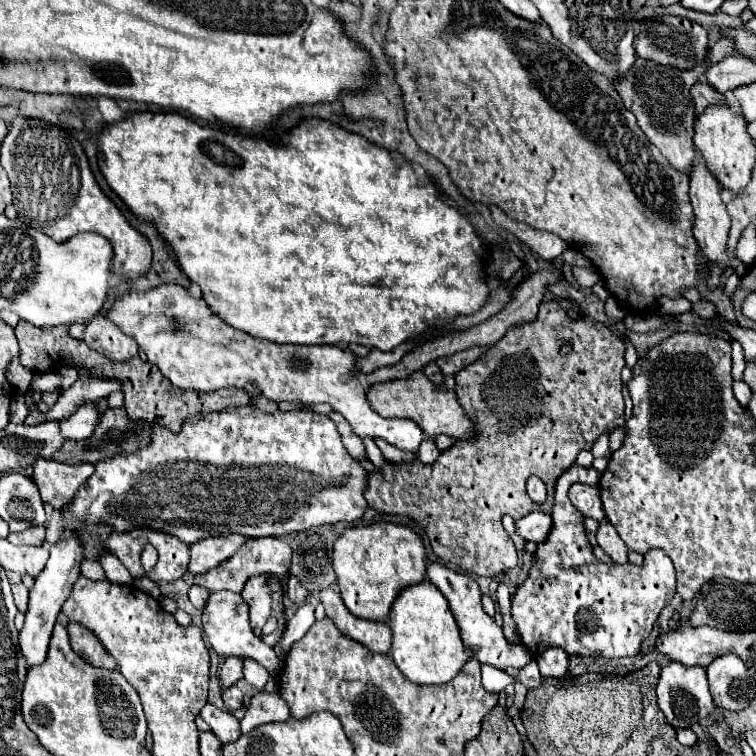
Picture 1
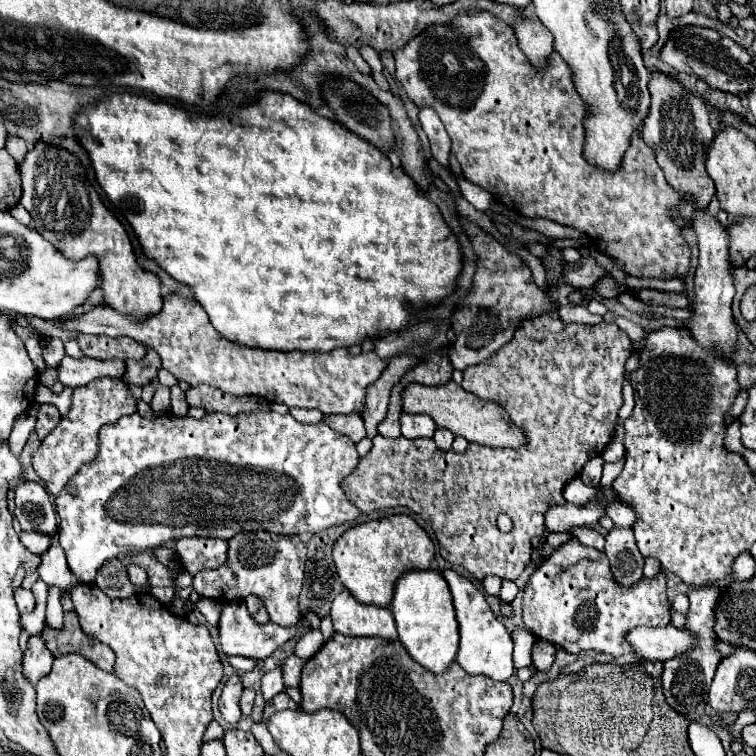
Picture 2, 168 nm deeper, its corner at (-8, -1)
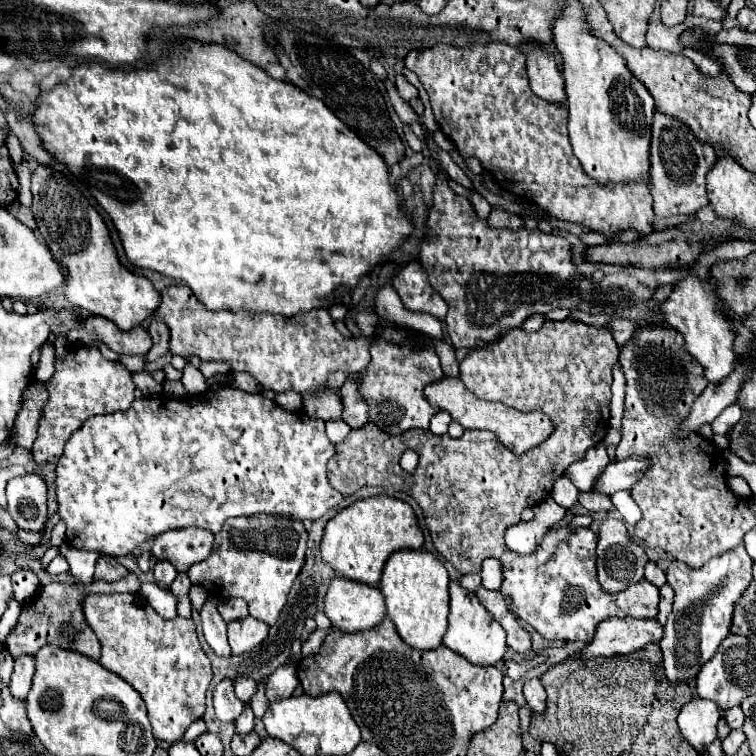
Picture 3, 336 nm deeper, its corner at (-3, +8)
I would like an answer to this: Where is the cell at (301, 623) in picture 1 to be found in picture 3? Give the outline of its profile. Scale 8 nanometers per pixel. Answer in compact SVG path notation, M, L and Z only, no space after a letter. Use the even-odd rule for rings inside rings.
M247 703L245 705L245 709L243 709L243 713L239 715L239 719L235 719L235 731L237 733L247 733L247 731L251 731L253 729L253 709L251 709L251 703Z

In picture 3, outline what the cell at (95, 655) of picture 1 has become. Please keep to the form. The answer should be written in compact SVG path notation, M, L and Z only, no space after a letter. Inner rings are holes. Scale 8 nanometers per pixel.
M129 571L127 577L115 581L115 583L103 583L103 581L93 581L91 585L83 587L79 583L73 585L61 585L61 583L51 583L47 587L43 587L39 591L39 595L27 603L21 611L19 623L17 627L11 631L11 635L7 637L7 651L13 657L19 657L21 653L27 655L35 655L41 647L45 645L57 645L63 649L71 649L71 651L79 651L95 661L99 661L101 657L101 643L95 637L95 633L91 631L91 627L85 623L83 611L81 611L81 597L87 593L131 593L131 591L139 591L141 589L141 579L137 577L137 573Z

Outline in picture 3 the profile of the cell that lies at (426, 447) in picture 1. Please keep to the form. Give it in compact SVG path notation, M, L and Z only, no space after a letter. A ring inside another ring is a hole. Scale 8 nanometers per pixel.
M437 411L437 415L431 419L431 427L429 429L435 435L445 435L449 423L451 423L451 415L447 415L447 411Z

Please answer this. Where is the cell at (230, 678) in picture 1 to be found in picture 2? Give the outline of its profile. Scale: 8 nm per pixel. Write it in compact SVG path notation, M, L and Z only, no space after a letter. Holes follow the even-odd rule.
M234 674L234 676L230 676L230 680L226 682L226 686L224 686L224 690L222 690L222 696L220 696L220 704L218 704L220 714L222 714L222 718L224 718L232 728L236 726L236 722L238 722L240 716L242 716L242 712L240 712L240 694L242 694L242 690L244 690L244 686L242 686L240 678Z

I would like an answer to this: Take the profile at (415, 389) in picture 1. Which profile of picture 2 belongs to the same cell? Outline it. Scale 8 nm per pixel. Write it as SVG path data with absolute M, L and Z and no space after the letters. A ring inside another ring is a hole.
M450 380L446 386L422 386L410 384L402 394L402 408L414 414L428 414L438 428L450 430L454 436L464 436L468 442L476 442L482 446L504 446L504 448L520 448L526 444L524 430L516 426L508 412L496 402L484 402L474 394L466 392L460 384Z

